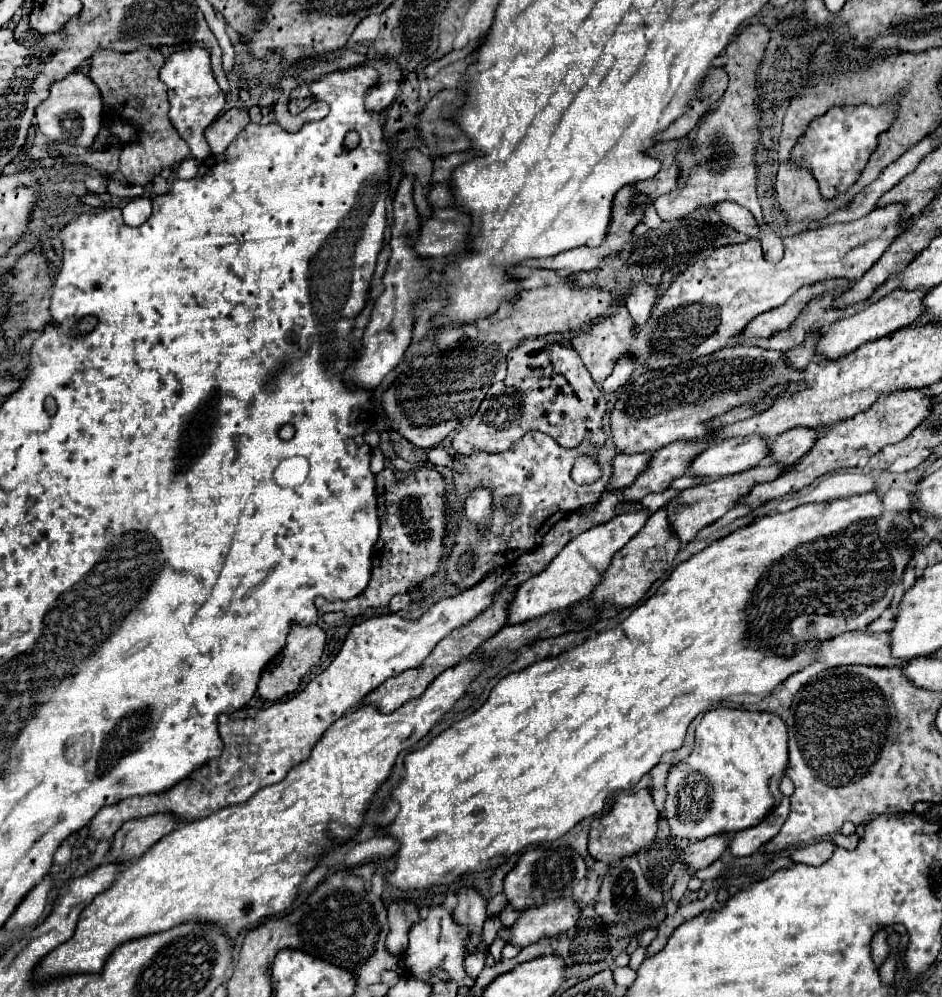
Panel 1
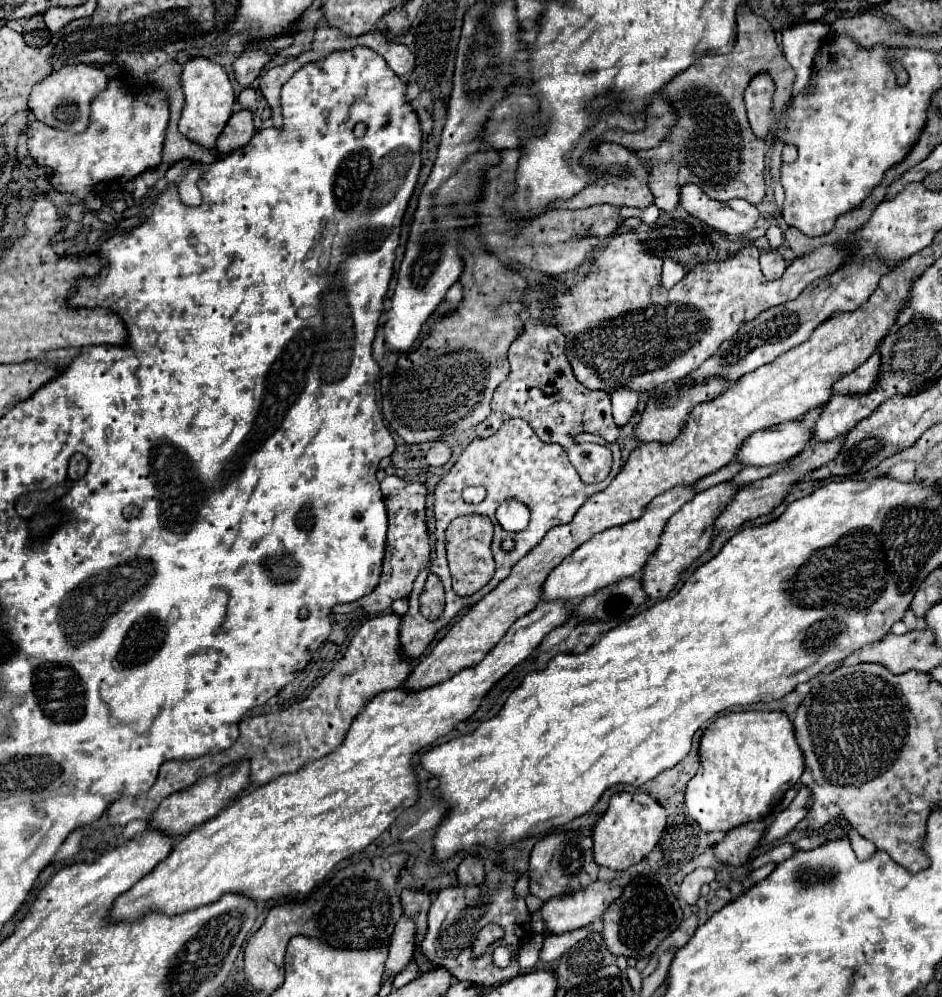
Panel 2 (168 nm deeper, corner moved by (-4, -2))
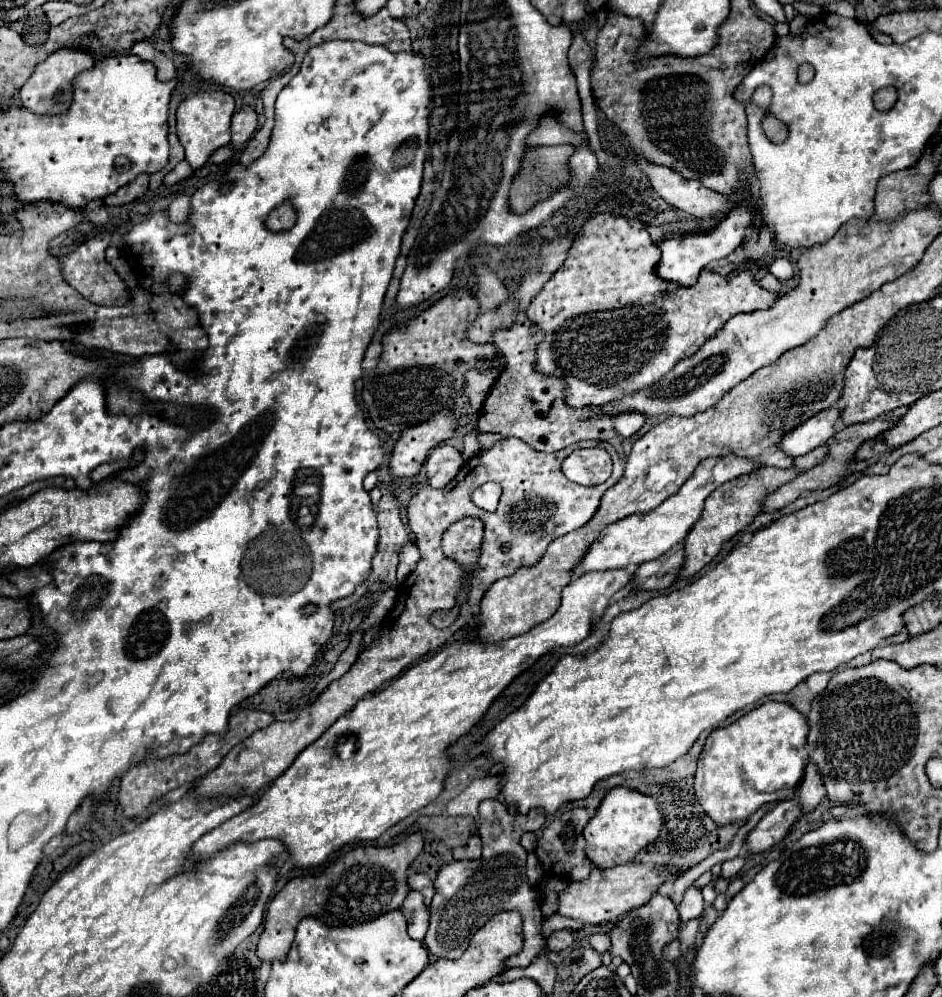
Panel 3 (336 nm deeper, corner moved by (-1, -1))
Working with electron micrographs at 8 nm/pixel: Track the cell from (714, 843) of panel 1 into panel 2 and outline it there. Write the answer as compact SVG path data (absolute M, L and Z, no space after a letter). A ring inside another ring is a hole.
M757 821L727 831L727 835L713 845L715 859L729 865L745 865L749 861L749 853L757 847L763 833L765 833L765 821Z

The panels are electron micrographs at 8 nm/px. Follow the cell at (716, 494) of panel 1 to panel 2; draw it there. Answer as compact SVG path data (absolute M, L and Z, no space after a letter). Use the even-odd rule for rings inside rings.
M841 441L815 443L815 445L807 447L807 449L803 449L803 451L801 451L799 455L795 455L793 459L789 459L789 463L787 463L785 467L781 467L779 471L775 471L773 475L763 477L763 479L759 479L759 481L753 481L753 483L747 483L747 485L739 487L737 493L733 495L733 499L729 501L729 505L725 507L725 511L717 517L717 521L715 521L715 531L713 531L713 533L733 531L733 529L741 527L745 521L751 521L751 519L755 519L755 517L761 517L761 515L771 513L771 509L773 509L775 505L779 505L779 503L785 499L785 495L789 493L789 489L791 489L793 483L797 483L805 473L809 473L809 471L817 469L819 465L825 465L827 461L831 461L833 457L837 457L839 449L841 449Z

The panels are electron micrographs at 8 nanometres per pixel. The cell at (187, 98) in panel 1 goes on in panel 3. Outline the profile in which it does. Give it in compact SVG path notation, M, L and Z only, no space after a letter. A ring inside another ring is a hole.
M222 90L204 92L204 94L190 94L178 108L178 138L186 150L186 162L192 170L198 170L206 164L210 154L222 146L230 144L230 120L234 114L234 98Z

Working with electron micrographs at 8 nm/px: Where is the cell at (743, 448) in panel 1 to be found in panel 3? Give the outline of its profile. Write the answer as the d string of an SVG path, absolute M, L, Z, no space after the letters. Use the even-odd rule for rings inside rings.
M840 406L828 408L828 410L812 416L812 420L806 420L802 426L792 430L790 434L786 434L778 446L788 456L794 456L794 458L808 454L814 448L824 446L832 440L832 436L838 430L836 428L838 420L840 420Z

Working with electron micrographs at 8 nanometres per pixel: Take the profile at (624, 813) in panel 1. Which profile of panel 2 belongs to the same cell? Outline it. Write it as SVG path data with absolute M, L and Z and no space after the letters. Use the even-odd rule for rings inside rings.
M615 793L607 811L593 827L593 857L609 869L627 869L639 863L661 839L667 823L665 809L649 793Z

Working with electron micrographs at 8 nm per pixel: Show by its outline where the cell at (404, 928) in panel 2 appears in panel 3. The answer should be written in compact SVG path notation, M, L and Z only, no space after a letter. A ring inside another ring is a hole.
M410 890L406 900L404 900L404 904L402 904L402 908L404 908L404 916L408 920L408 934L410 934L410 938L422 940L426 936L430 917L430 910L424 904L422 894L416 892L416 890Z

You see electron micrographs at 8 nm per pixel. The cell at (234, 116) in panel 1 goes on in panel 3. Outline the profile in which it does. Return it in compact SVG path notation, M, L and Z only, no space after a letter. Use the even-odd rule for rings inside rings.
M242 106L234 116L232 116L232 146L238 148L244 142L252 138L258 126L258 114L252 106Z

